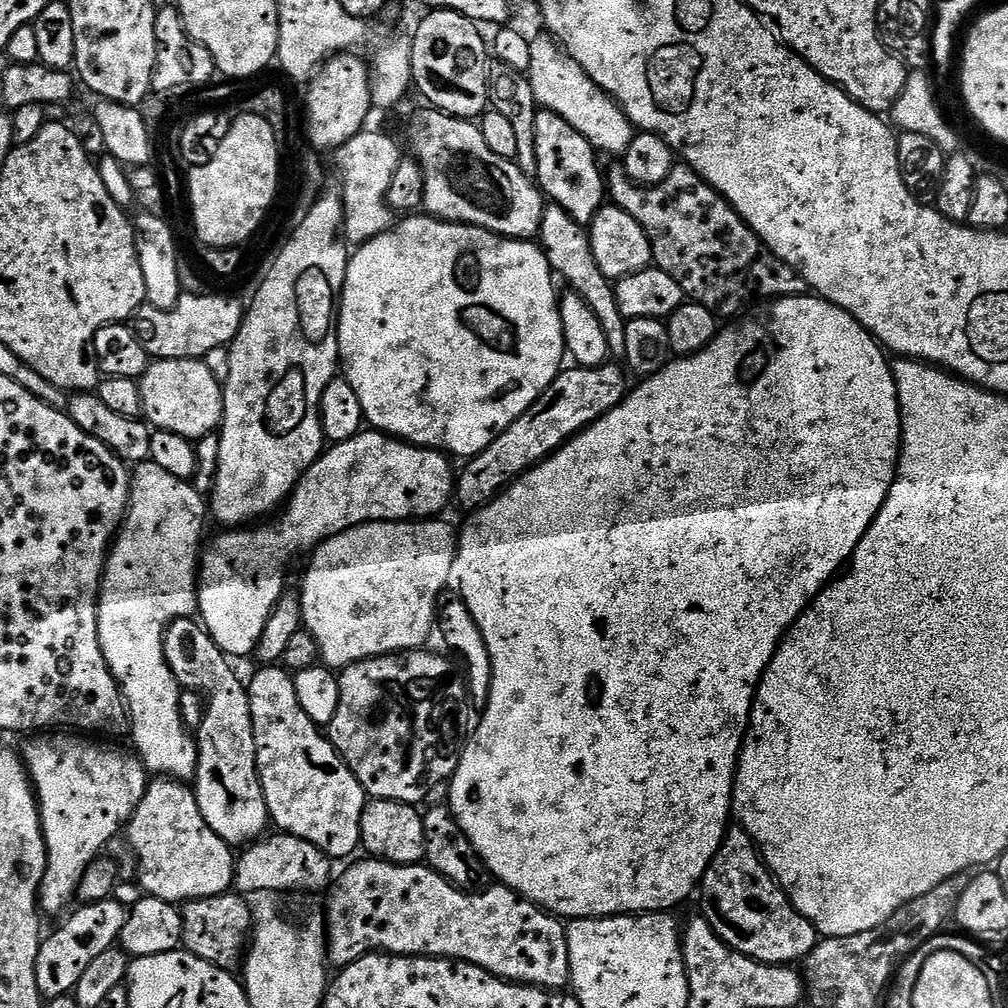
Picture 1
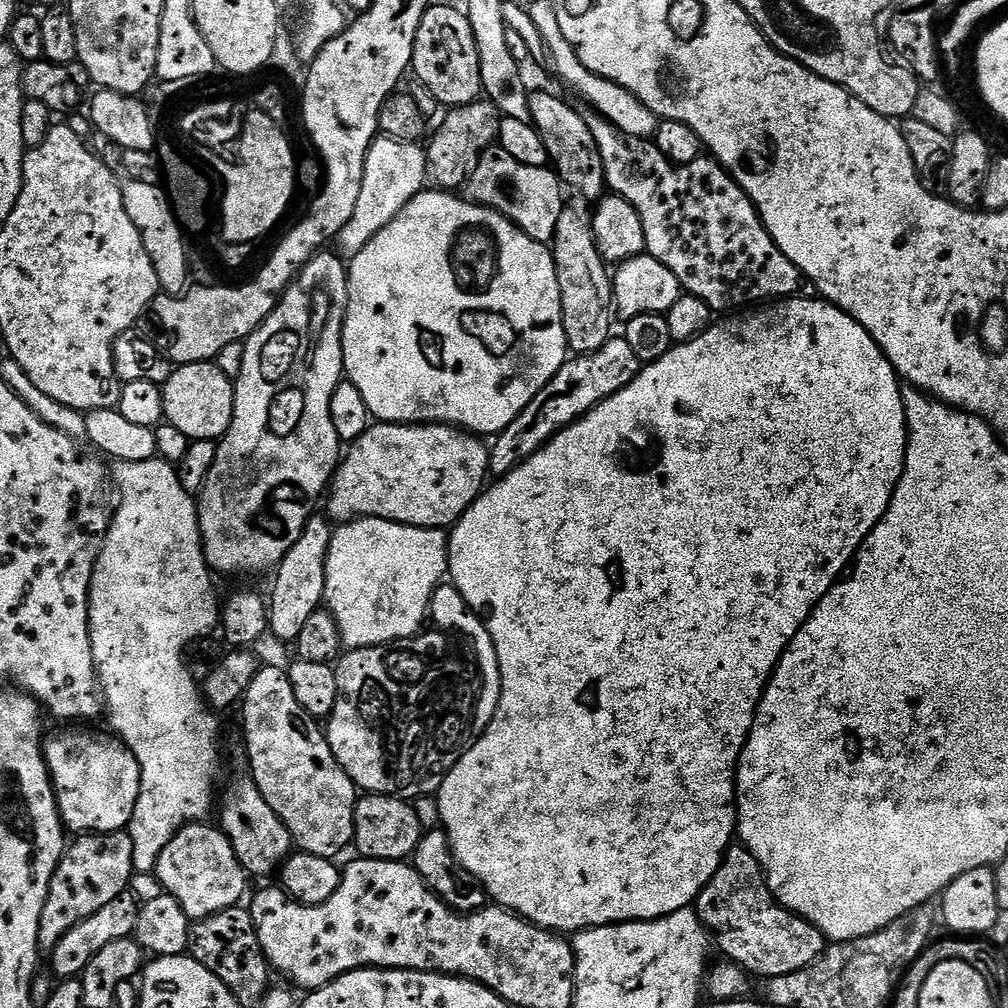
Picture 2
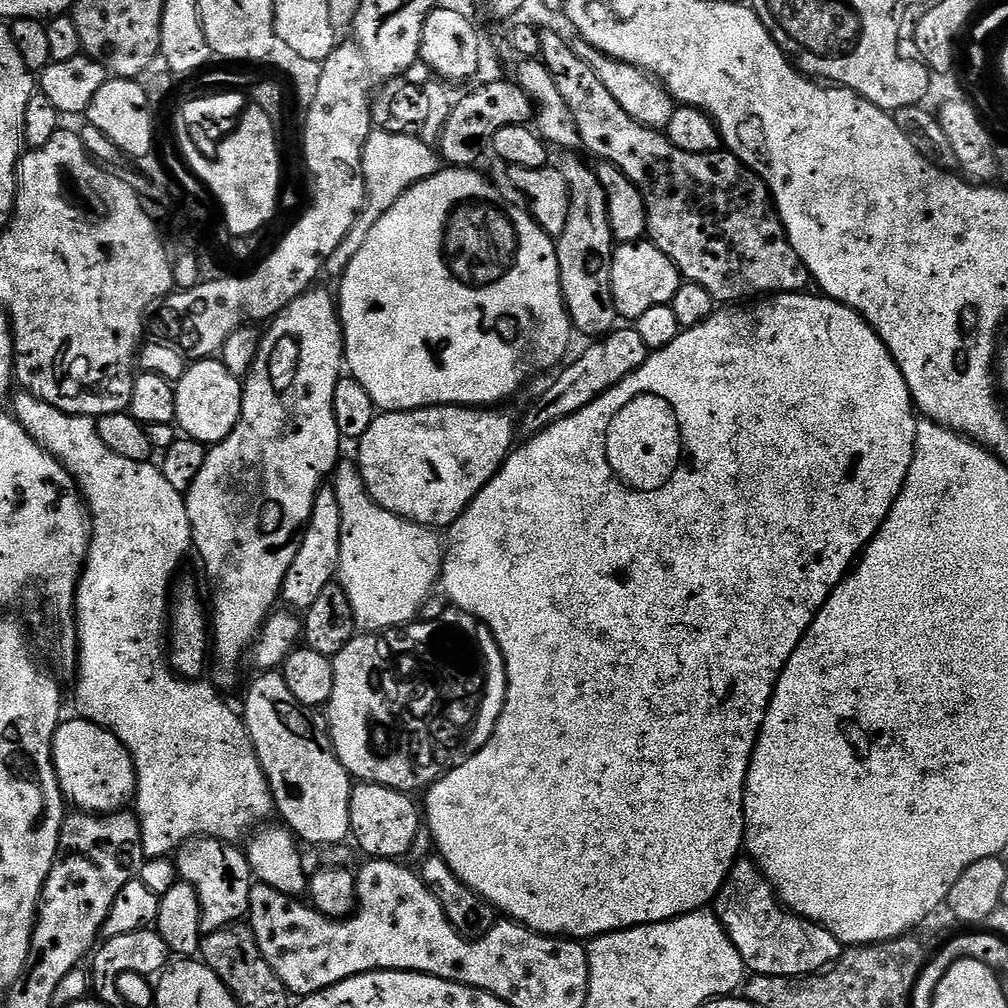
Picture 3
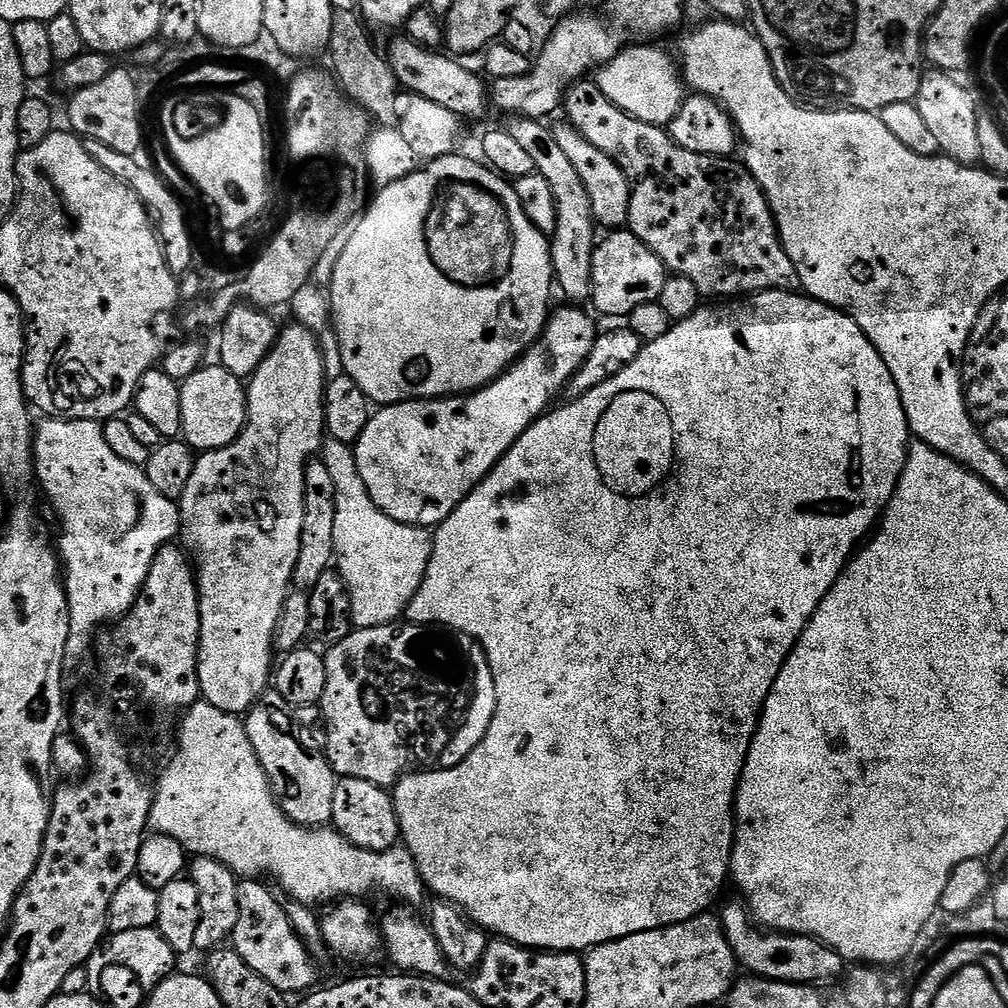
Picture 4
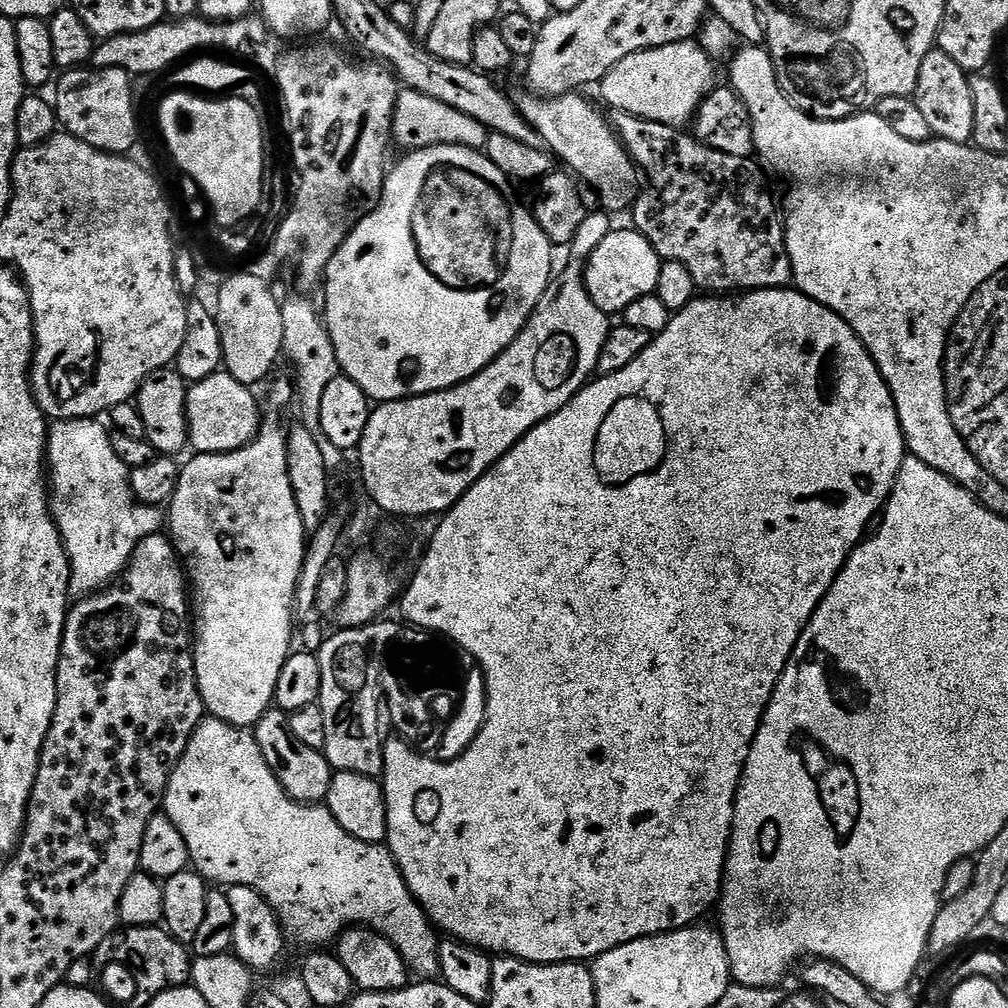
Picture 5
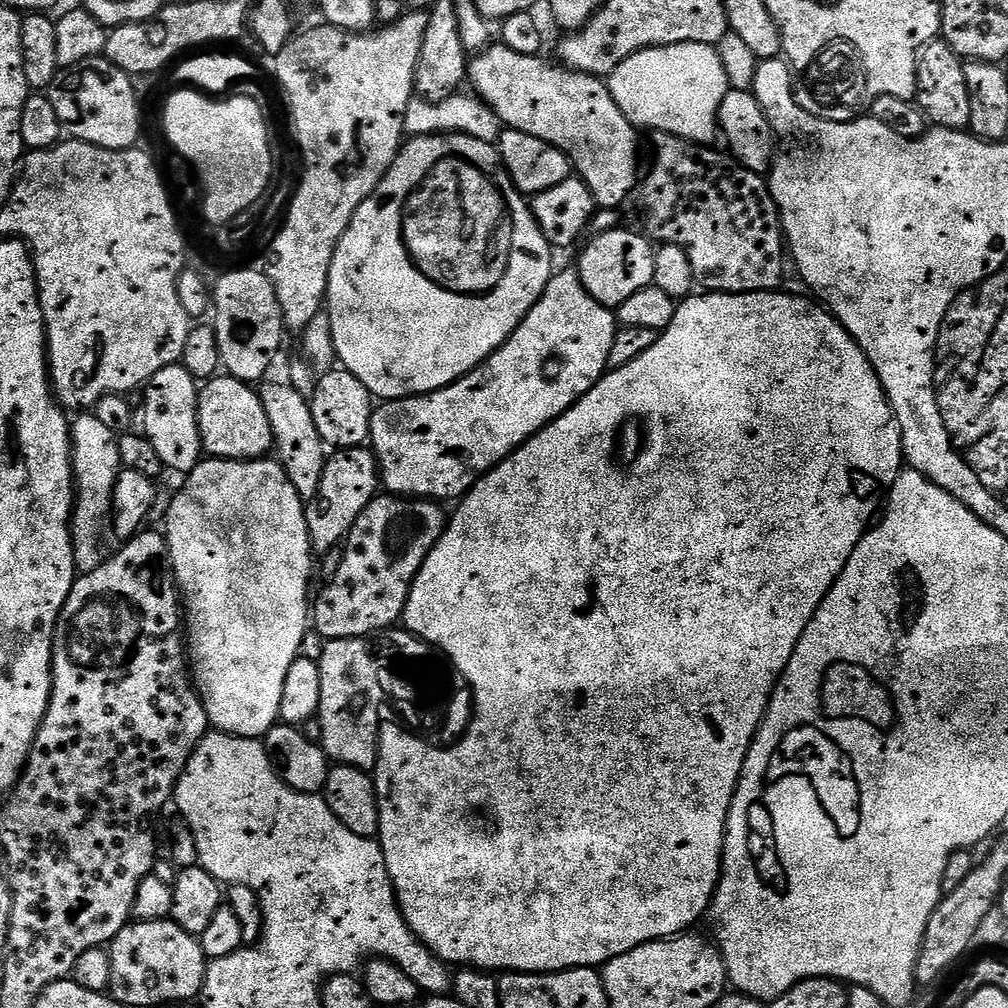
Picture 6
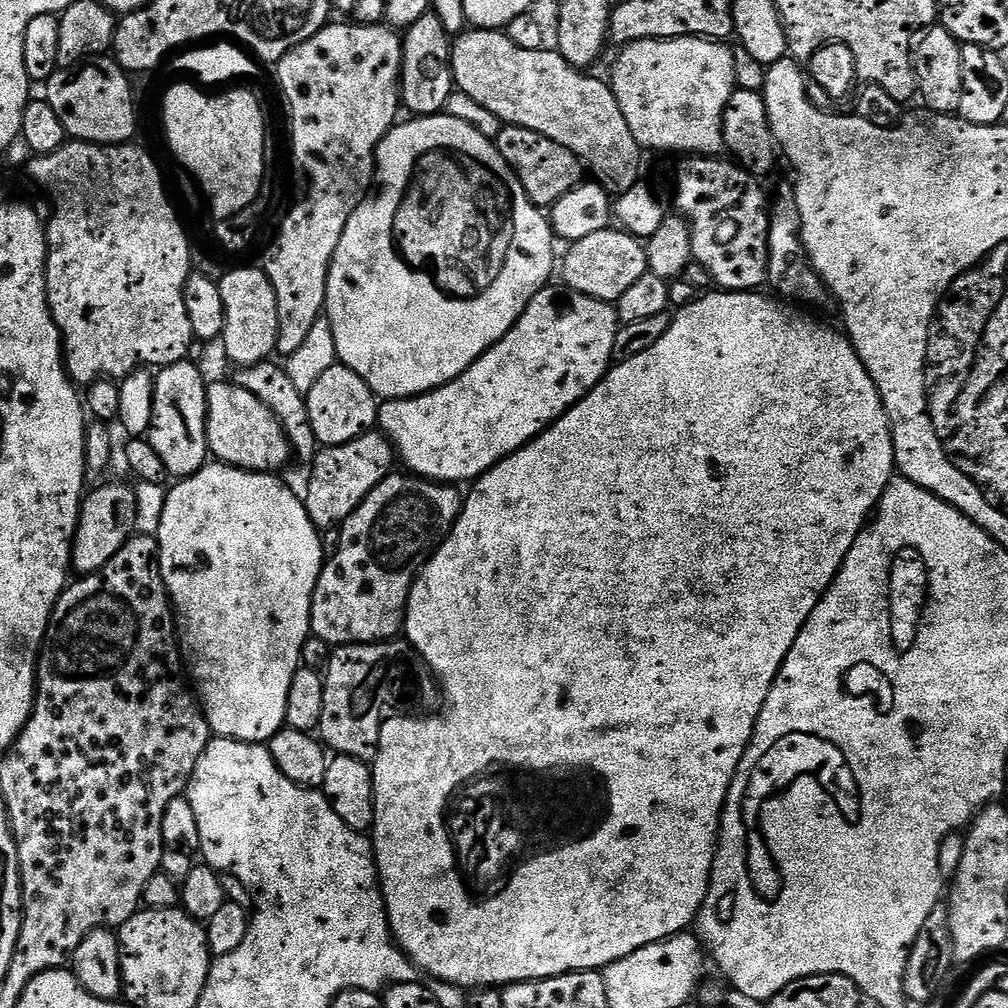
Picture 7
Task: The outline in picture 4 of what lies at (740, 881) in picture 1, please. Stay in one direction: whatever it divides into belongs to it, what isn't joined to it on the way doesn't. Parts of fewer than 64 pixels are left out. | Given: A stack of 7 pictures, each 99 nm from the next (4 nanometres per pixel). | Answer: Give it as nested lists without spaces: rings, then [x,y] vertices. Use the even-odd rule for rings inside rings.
[[[732,904],[725,910],[724,916],[722,915],[722,931],[739,967],[753,976],[765,976],[767,980],[795,984],[820,984],[839,977],[846,968],[844,957],[821,940],[816,940],[813,936],[794,936],[791,932],[761,930],[754,923],[747,907],[741,905],[739,908]]]

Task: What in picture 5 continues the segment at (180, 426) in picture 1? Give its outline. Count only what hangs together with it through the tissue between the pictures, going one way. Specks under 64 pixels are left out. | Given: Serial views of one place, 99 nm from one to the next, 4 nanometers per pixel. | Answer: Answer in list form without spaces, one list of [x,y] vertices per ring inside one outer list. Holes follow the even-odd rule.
[[[219,370],[188,389],[188,439],[200,454],[233,452],[256,437],[262,423],[262,411],[249,385],[238,382],[228,372]]]

